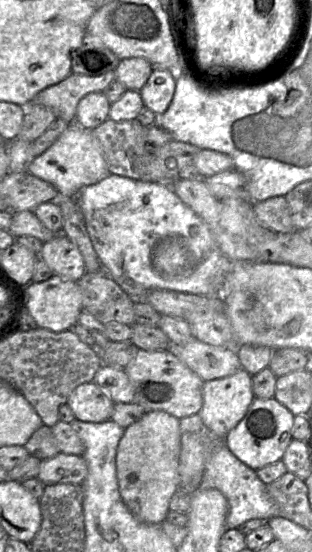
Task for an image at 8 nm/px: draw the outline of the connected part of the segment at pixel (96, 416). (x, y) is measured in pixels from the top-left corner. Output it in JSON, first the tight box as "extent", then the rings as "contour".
{"extent":[67,381,115,422],"contour":[[[94,381],[77,386],[69,395],[67,404],[75,418],[86,422],[104,422],[111,419],[115,402]]]}

